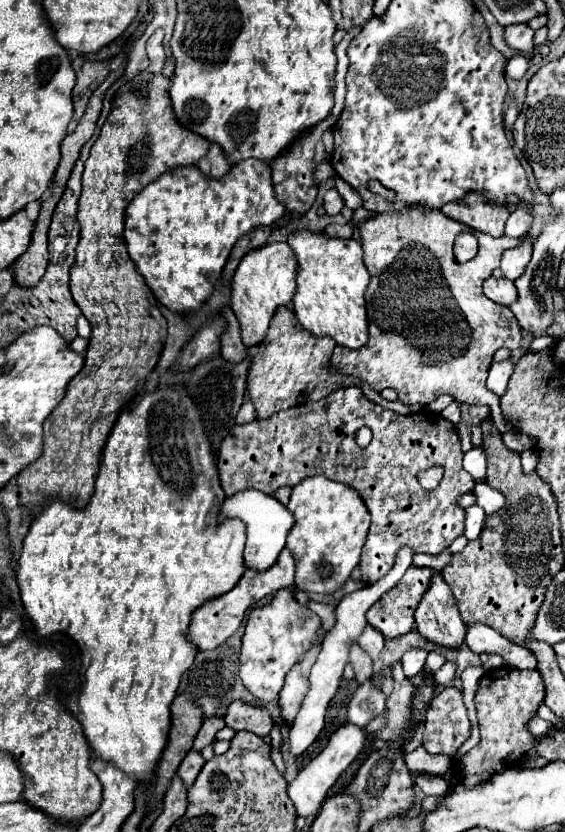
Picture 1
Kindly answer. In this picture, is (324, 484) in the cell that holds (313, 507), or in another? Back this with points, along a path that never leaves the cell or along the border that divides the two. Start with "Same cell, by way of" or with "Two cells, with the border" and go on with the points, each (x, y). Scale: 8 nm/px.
Same cell, by way of (317, 495)

